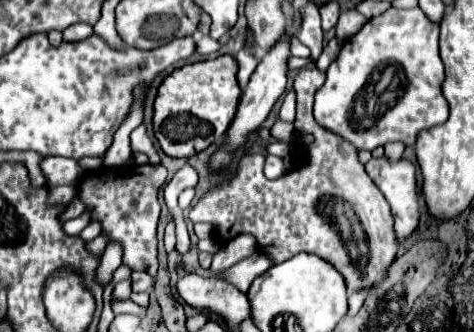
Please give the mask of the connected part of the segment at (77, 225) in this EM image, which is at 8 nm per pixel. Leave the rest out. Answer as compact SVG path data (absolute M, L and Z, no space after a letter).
M86 211L79 217L64 223L63 229L67 235L76 236L90 223L90 212Z

